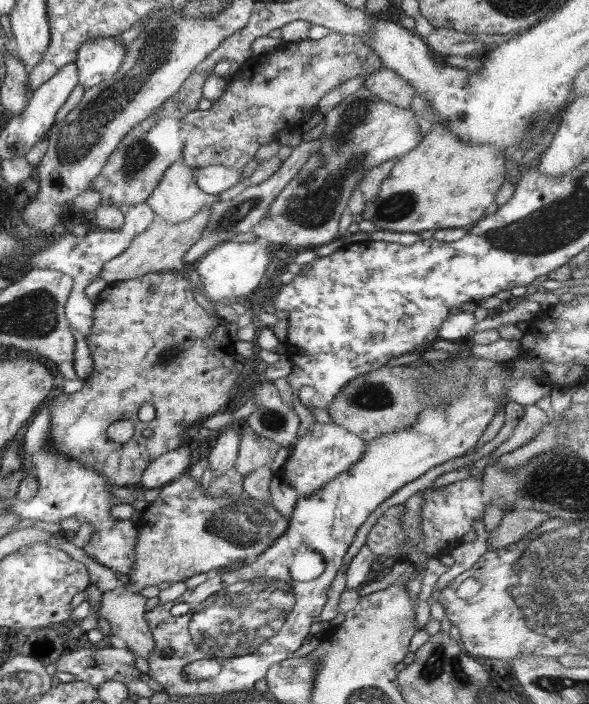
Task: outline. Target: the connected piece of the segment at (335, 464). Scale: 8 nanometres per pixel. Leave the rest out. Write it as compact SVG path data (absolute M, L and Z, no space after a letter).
M315 420L308 432L290 448L289 460L284 465L283 478L296 488L299 497L310 495L336 475L348 471L364 453L366 453L366 441L362 438L358 438L336 423Z

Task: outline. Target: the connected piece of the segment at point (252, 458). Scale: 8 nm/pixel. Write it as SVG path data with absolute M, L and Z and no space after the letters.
M244 428L241 431L240 446L234 467L242 478L260 466L271 468L279 448L280 446L273 440L260 436L250 428Z

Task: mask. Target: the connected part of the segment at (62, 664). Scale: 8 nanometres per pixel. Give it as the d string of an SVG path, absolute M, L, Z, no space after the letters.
M92 644L89 648L72 645L55 663L58 672L70 672L76 681L84 681L98 688L107 680L127 684L141 678L142 674L135 662L128 648L97 648Z

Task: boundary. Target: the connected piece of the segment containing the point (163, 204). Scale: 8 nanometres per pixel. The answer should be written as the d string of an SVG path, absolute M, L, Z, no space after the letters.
M178 161L164 171L164 176L160 179L158 186L152 191L150 197L146 199L146 203L152 207L156 219L162 219L168 221L168 223L178 223L190 219L202 207L212 205L218 200L218 195L208 194L198 187L194 167Z

